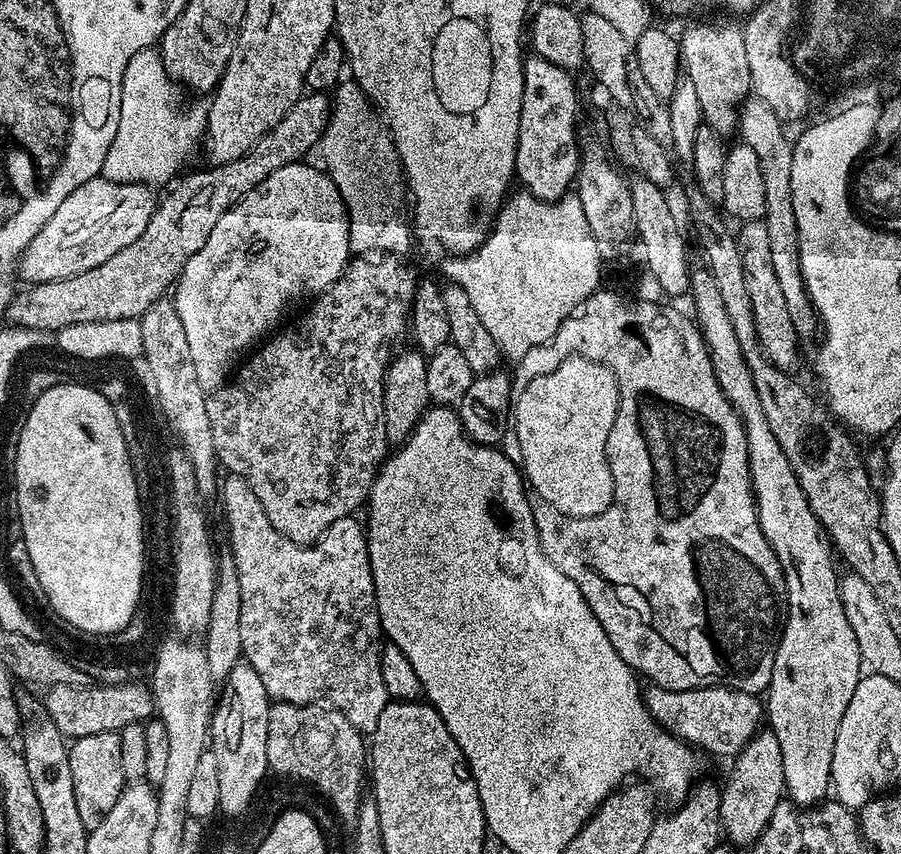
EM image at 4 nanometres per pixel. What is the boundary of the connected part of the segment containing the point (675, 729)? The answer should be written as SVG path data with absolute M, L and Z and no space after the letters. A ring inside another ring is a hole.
M717 686L694 690L666 690L649 687L644 692L644 705L662 727L697 750L705 748L716 756L736 756L762 728L762 704L751 692Z

